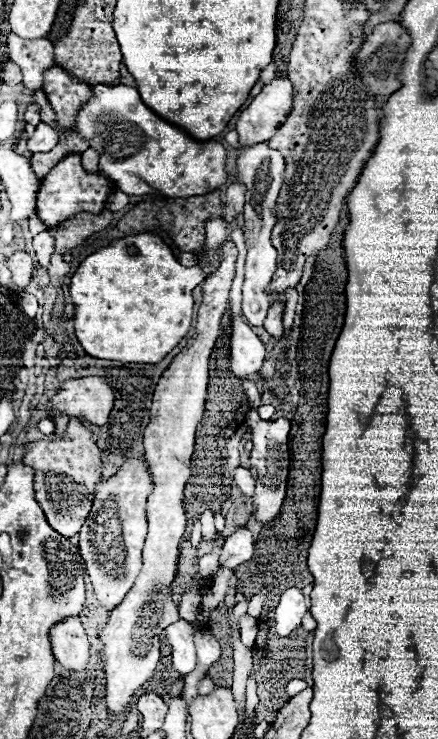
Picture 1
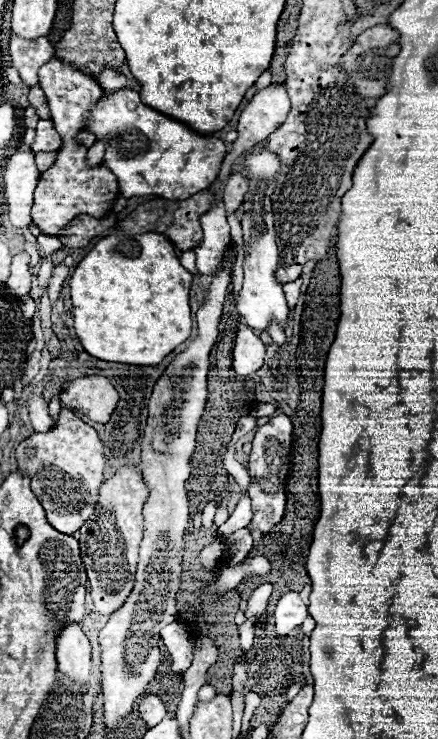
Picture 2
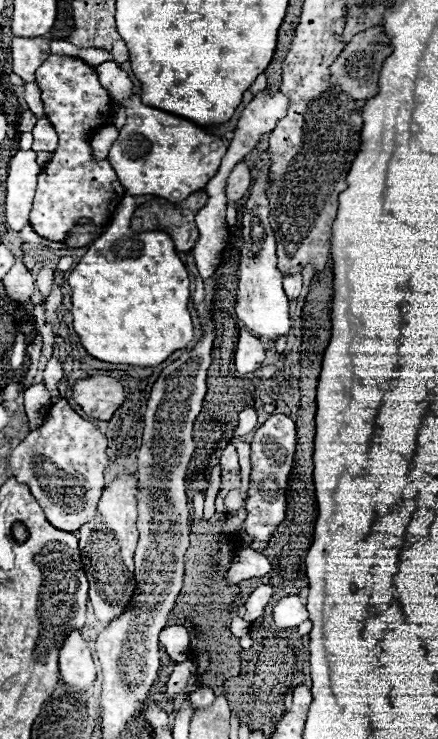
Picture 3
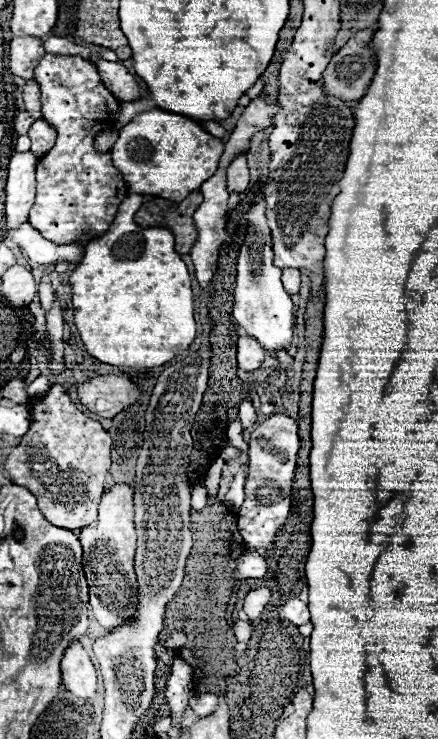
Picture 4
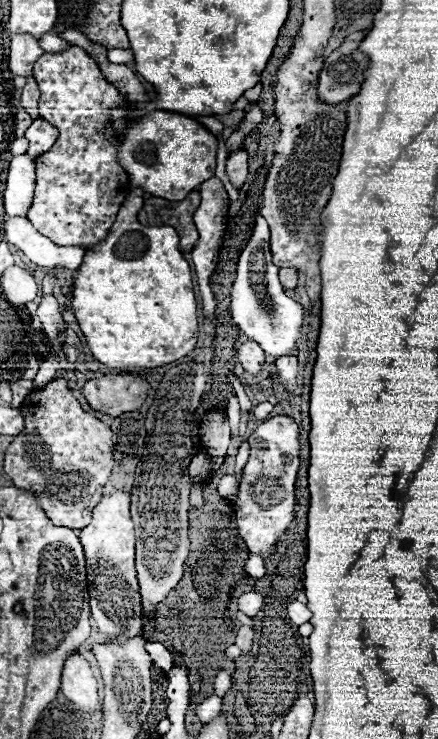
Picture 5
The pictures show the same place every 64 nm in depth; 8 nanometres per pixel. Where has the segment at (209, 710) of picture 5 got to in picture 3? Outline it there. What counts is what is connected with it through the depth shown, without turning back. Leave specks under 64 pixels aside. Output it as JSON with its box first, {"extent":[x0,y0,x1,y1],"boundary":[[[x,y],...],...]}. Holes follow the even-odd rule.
{"extent":[190,688,216,710],"boundary":[[[200,688],[200,690],[196,690],[196,692],[190,694],[190,704],[192,704],[192,708],[200,710],[200,708],[206,708],[208,704],[212,704],[214,698],[216,698],[216,696],[214,696],[212,690],[208,690],[208,688]]]}

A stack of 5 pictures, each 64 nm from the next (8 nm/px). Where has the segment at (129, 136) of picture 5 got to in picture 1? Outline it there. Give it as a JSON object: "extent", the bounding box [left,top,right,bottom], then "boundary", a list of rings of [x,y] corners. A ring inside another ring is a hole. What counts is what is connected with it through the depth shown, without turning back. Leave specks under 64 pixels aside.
{"extent":[74,84,228,198],"boundary":[[[118,84],[118,86],[94,86],[94,96],[84,104],[80,116],[76,118],[74,130],[90,140],[90,148],[100,152],[100,172],[106,174],[118,190],[128,196],[144,196],[144,194],[164,194],[168,198],[188,198],[190,194],[208,194],[208,190],[216,190],[228,182],[228,174],[224,170],[226,148],[216,140],[194,140],[178,126],[166,122],[156,112],[152,112],[140,100],[136,88]]]}

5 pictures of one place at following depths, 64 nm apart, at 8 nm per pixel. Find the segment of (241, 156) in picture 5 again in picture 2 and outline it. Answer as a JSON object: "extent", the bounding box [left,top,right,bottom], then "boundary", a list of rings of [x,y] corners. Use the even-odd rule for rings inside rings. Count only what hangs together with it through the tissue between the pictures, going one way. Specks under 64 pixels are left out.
{"extent":[224,170,248,212],"boundary":[[[238,170],[234,174],[230,174],[226,186],[224,186],[224,204],[226,204],[226,212],[234,212],[238,210],[238,206],[244,200],[244,194],[248,192],[248,178]]]}

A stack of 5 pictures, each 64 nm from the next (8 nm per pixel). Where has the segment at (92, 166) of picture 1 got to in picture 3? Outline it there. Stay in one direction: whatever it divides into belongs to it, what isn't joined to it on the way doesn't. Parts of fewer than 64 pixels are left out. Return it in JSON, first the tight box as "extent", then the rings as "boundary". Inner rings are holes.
{"extent":[92,126,118,160],"boundary":[[[106,126],[102,130],[98,130],[92,138],[92,152],[94,152],[94,158],[96,160],[104,160],[108,156],[108,150],[112,148],[114,140],[118,138],[118,130],[114,126]]]}

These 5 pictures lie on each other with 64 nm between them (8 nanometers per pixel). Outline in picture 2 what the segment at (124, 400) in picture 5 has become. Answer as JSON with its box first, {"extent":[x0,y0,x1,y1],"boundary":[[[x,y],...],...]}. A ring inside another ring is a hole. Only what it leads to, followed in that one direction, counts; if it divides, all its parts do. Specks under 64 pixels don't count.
{"extent":[60,376,120,424],"boundary":[[[104,376],[76,378],[60,392],[62,406],[80,410],[94,422],[106,424],[120,400],[118,390]]]}

